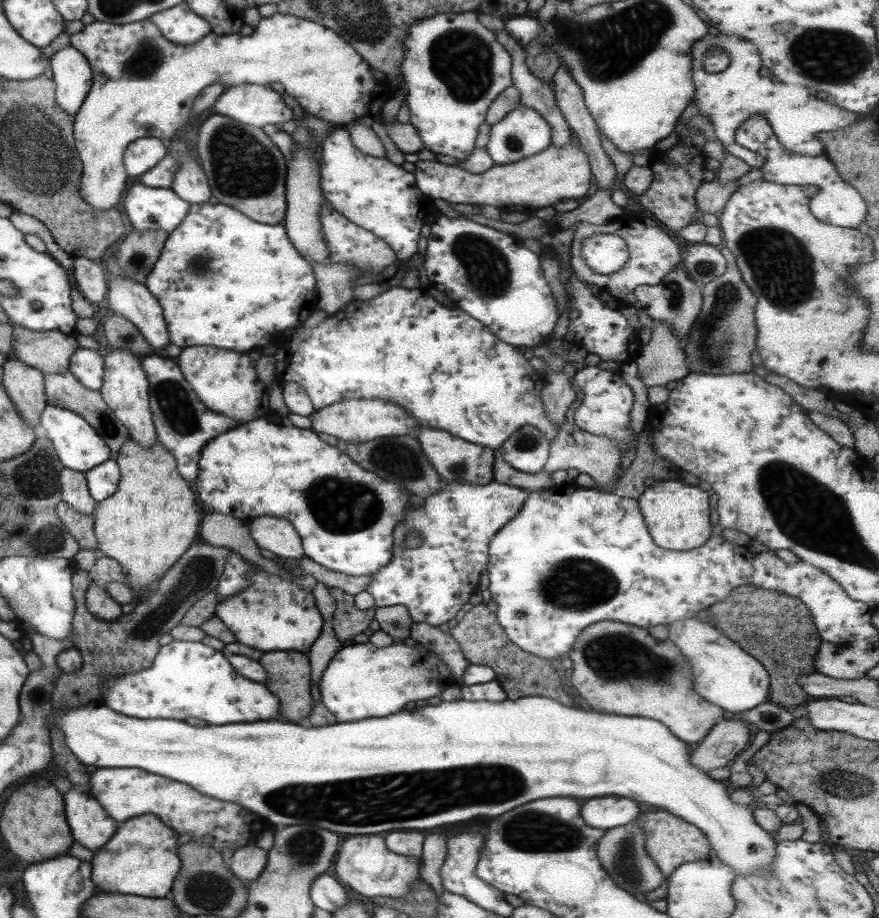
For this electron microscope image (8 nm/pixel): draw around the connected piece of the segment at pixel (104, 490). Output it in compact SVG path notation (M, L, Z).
M109 459L93 469L87 470L84 477L91 498L99 502L115 492L120 473L118 465L114 460Z

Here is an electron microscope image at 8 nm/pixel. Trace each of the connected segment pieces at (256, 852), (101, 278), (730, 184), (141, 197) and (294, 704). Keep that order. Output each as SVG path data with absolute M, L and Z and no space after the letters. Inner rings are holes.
M245 845L237 848L229 860L230 872L243 883L252 882L265 867L267 853L257 846Z
M73 257L71 281L87 302L100 302L106 297L107 282L101 266L93 260L83 257Z
M729 180L724 183L719 181L703 182L695 194L695 206L700 216L709 212L715 217L721 214L730 194L737 188L737 181Z
M141 184L131 186L123 198L123 210L137 231L161 230L169 234L185 218L189 205L170 188Z
M293 650L266 652L262 653L258 662L263 666L263 670L266 670L266 679L262 685L279 700L279 710L283 720L295 724L301 718L305 718L313 703L309 695L310 664L307 654Z

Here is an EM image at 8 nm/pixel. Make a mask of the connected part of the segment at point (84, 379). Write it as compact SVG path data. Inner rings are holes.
M78 347L71 356L68 372L76 378L79 386L99 391L103 382L104 358L96 351Z

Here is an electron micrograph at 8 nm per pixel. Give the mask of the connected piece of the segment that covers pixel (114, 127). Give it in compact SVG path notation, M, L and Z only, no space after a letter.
M276 12L269 18L260 17L259 24L250 35L243 36L237 32L217 36L209 33L191 44L169 42L149 19L120 25L95 20L70 34L69 42L85 56L93 76L92 85L73 116L72 136L83 172L77 192L89 206L99 210L115 206L125 190L128 174L123 166L123 153L126 146L143 137L165 141L177 136L191 115L193 99L205 86L215 83L225 87L247 83L271 85L294 98L303 112L331 122L334 127L347 132L356 124L371 127L373 122L380 121L381 107L392 92L385 82L371 75L369 63L338 34L292 14Z

